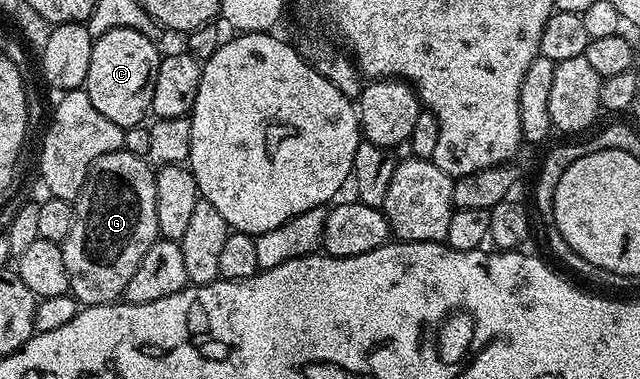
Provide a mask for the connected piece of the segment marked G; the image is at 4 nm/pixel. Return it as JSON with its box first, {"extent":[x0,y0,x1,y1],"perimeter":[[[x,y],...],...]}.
{"extent":[61,150,159,306],"perimeter":[[[116,150],[107,156],[99,156],[99,160],[95,160],[95,164],[89,169],[87,180],[83,184],[81,194],[78,196],[73,207],[73,223],[71,224],[71,232],[65,238],[61,251],[63,252],[63,260],[67,264],[67,272],[69,273],[69,288],[78,303],[85,306],[107,306],[110,305],[124,295],[127,288],[127,280],[131,280],[131,276],[135,273],[135,268],[139,268],[139,260],[143,260],[143,256],[147,256],[147,248],[151,248],[151,244],[156,242],[159,235],[157,233],[157,217],[155,216],[155,180],[157,175],[154,167],[140,154],[132,154],[129,150]]]}

